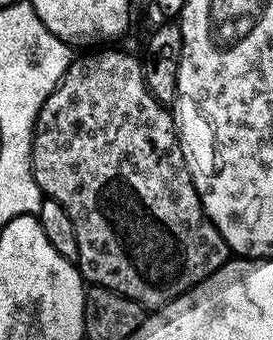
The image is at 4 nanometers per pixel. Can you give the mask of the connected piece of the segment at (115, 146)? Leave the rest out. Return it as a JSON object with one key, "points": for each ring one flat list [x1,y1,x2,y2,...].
{"points":[[114,47,103,48,106,49,103,53,87,52,90,53,87,57,75,56,70,62,70,70,62,76,62,81,54,88,52,95,48,95,38,121,34,124,32,171,43,194,49,200,60,203,60,207,68,211,68,219,72,219,72,227,76,227,76,247,78,248,76,264,78,272,82,274,83,282,108,287,140,303,147,310,153,311,167,305,169,301,176,299,182,293,186,293,193,285,199,285,206,277,210,277,221,265,231,260,232,250,228,242,220,235,218,228,210,221,209,215,200,203,200,195,192,183,192,175,188,171,178,142,173,112,167,106,160,104,146,86,141,60,137,56,134,58,130,53,121,53,118,49,110,48]]}

